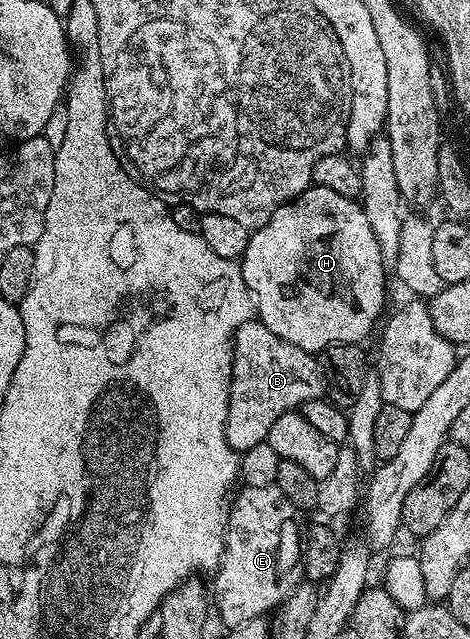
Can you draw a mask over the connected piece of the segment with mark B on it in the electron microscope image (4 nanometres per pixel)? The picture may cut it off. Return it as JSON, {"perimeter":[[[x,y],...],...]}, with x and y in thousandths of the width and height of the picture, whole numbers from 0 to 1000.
{"perimeter":[[[553,499],[515,502],[496,523],[496,571],[487,598],[487,635],[479,656],[483,693],[517,710],[568,689],[577,662],[594,649],[638,642],[655,628],[691,621],[691,588],[668,554],[594,531]]]}

